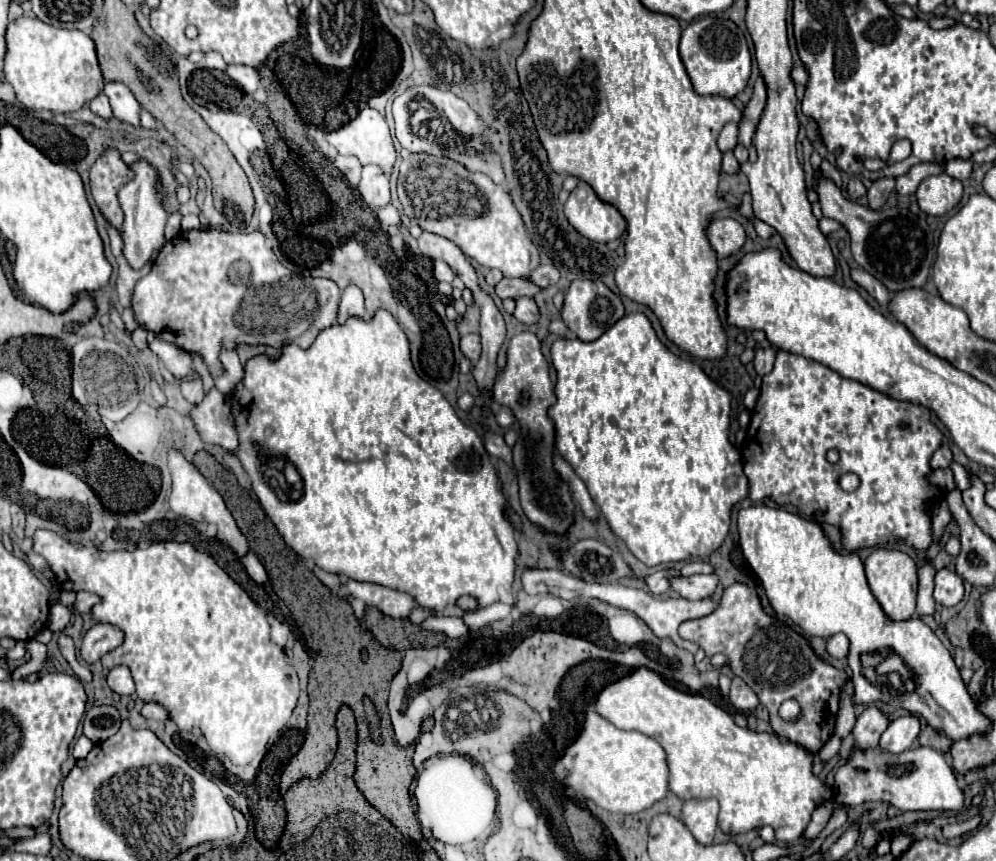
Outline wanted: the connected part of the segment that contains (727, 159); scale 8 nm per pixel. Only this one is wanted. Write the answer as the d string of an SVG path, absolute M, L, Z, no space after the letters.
M727 151L727 153L723 155L723 171L729 173L729 175L737 175L737 173L739 173L739 161L735 159L733 151Z

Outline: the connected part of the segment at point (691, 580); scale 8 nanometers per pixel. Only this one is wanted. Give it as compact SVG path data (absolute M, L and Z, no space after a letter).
M715 573L677 577L671 581L671 589L689 601L711 597L715 593L717 585L719 585L719 577Z

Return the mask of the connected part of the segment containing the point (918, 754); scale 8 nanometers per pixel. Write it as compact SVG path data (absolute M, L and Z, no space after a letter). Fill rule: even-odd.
M879 747L863 755L853 751L849 763L835 773L835 799L841 805L887 801L901 811L961 811L965 805L963 787L955 771L943 753L929 747L915 747L903 751L903 755L879 755ZM855 767L863 767L863 771L855 771Z

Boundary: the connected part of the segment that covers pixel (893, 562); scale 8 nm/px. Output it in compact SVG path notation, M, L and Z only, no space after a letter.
M875 549L865 561L865 575L867 583L883 607L889 621L907 621L915 617L915 601L917 601L917 567L915 561L897 549Z

